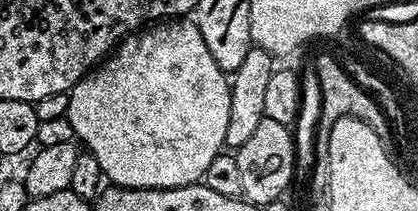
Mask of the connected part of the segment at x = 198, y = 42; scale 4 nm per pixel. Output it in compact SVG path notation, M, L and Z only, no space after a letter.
M157 22L136 34L130 34L117 45L108 58L100 61L99 66L88 72L69 93L68 117L73 127L73 135L95 158L99 158L99 166L103 166L103 174L110 185L118 188L178 188L204 181L207 166L222 155L227 138L227 122L231 118L231 80L225 71L211 58L211 50L207 50L207 42L203 42L203 34L195 22Z

